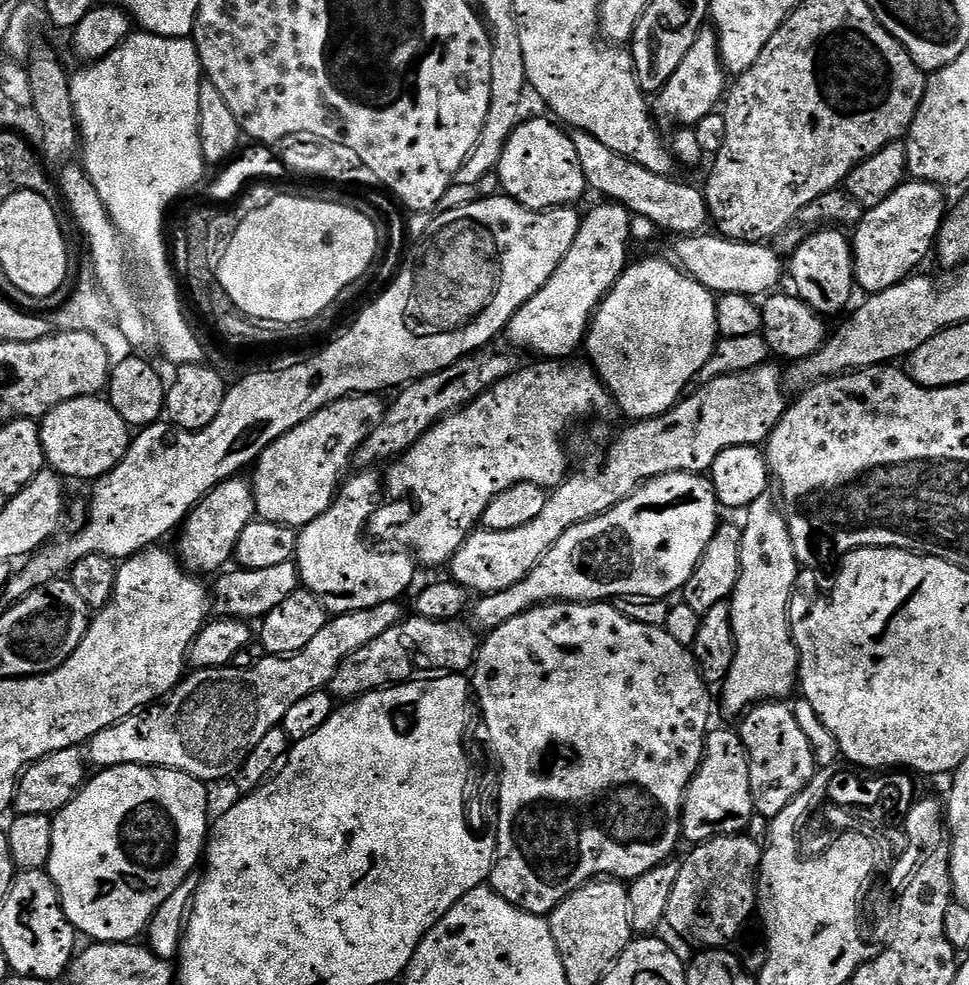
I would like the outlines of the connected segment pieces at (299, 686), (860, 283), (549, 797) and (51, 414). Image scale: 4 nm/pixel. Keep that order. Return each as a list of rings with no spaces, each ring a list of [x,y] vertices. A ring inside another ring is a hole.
[[[393,602],[333,615],[324,628],[318,630],[314,642],[291,656],[261,658],[251,668],[229,666],[193,671],[193,676],[185,675],[163,702],[139,714],[127,716],[94,734],[86,744],[87,759],[91,763],[93,760],[97,764],[95,767],[100,770],[117,768],[123,764],[142,764],[149,768],[174,768],[205,782],[220,780],[223,776],[231,777],[242,763],[242,754],[252,749],[270,729],[277,727],[283,721],[286,710],[290,710],[298,698],[306,698],[306,694],[321,691],[351,652],[357,652],[401,619],[400,606]]]
[[[909,179],[900,185],[886,202],[878,202],[878,206],[867,209],[859,224],[855,225],[856,236],[851,237],[852,255],[854,257],[854,284],[864,294],[890,290],[898,282],[908,279],[917,271],[916,268],[928,256],[928,251],[933,251],[937,243],[940,227],[944,224],[946,204],[944,208],[945,189],[938,184],[931,184],[925,180]]]
[[[549,602],[541,604],[538,608],[531,608],[529,612],[523,612],[514,618],[510,618],[510,622],[491,629],[485,636],[488,637],[485,638],[484,645],[480,648],[480,657],[476,660],[476,677],[471,677],[470,684],[474,689],[475,699],[476,696],[480,699],[477,700],[478,707],[486,714],[486,726],[490,726],[492,736],[496,736],[496,748],[500,748],[500,756],[504,763],[504,809],[502,814],[499,814],[497,858],[490,877],[492,891],[498,893],[502,898],[506,898],[506,902],[510,902],[515,908],[520,908],[535,916],[547,917],[571,892],[583,886],[587,880],[608,877],[621,882],[631,882],[649,872],[651,868],[656,868],[665,863],[671,857],[668,855],[675,850],[676,843],[681,843],[680,811],[684,808],[684,791],[688,789],[692,775],[700,769],[700,760],[704,757],[704,737],[710,731],[710,723],[708,724],[708,719],[712,716],[712,700],[708,697],[710,688],[700,676],[700,667],[696,665],[695,656],[689,649],[683,648],[678,642],[674,642],[674,638],[670,638],[670,634],[665,632],[663,628],[642,626],[642,622],[634,622],[630,618],[626,618],[615,606],[608,602]]]
[[[79,396],[51,408],[39,421],[40,441],[47,467],[72,480],[95,482],[118,466],[130,443],[130,425],[106,398]]]

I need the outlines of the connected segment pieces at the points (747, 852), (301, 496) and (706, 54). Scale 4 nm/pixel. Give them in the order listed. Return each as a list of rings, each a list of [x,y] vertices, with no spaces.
[[[751,835],[716,836],[705,844],[695,845],[685,860],[680,864],[678,882],[674,882],[670,894],[670,904],[666,917],[667,927],[672,927],[680,936],[704,944],[705,949],[716,950],[727,940],[735,941],[742,929],[749,923],[748,915],[753,915],[758,904],[758,873],[760,871],[761,845],[751,840]]]
[[[376,394],[343,396],[266,446],[250,475],[256,516],[299,530],[326,514],[336,498],[342,477],[349,471],[348,464],[350,468],[353,463],[358,446],[384,416],[386,404],[380,400],[383,399]]]
[[[706,26],[700,31],[698,38],[694,38],[694,46],[690,46],[690,54],[686,54],[686,58],[682,58],[682,62],[678,65],[678,70],[674,70],[670,82],[666,82],[666,86],[661,92],[655,93],[655,119],[661,125],[694,126],[702,118],[706,118],[721,107],[729,84],[729,73],[720,60],[720,39],[716,36],[715,27]]]

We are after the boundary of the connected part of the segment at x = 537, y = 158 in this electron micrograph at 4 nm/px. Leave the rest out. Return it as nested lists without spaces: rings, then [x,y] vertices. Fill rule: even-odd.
[[[525,119],[511,129],[500,152],[500,161],[494,164],[503,195],[535,212],[575,205],[575,200],[582,199],[588,188],[571,135],[559,123],[548,120]]]

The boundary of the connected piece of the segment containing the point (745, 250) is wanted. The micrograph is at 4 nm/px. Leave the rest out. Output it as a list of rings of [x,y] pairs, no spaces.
[[[701,234],[681,236],[675,241],[675,259],[682,265],[683,271],[693,276],[699,284],[717,297],[726,294],[742,294],[753,298],[764,298],[775,293],[780,284],[780,275],[785,275],[786,264],[780,261],[775,250],[767,243],[747,244],[741,240],[728,240],[719,234]]]

